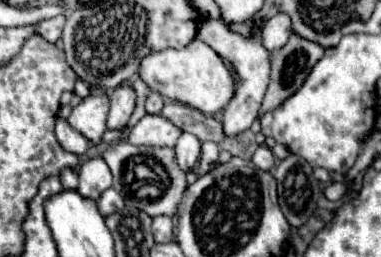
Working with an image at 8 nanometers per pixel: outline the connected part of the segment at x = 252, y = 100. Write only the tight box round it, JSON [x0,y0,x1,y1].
[195,21,269,137]

